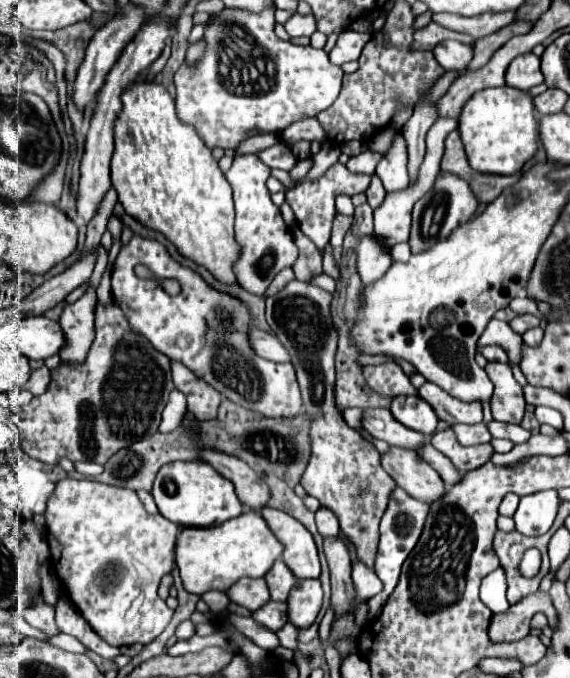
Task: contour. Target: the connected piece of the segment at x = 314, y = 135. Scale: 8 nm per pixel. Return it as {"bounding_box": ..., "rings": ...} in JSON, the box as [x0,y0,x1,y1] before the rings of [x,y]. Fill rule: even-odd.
{"bounding_box":[281,118,325,146],"rings":[[[305,118],[301,122],[291,124],[289,130],[285,130],[281,134],[281,138],[283,140],[289,140],[289,146],[295,144],[297,140],[317,140],[317,142],[325,142],[325,130],[317,122],[317,118]]]}

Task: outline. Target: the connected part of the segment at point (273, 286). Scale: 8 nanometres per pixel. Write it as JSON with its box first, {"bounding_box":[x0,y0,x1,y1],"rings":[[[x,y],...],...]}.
{"bounding_box":[265,268,295,298],"rings":[[[285,268],[285,270],[281,270],[275,278],[273,278],[273,282],[269,284],[269,288],[267,288],[267,292],[265,292],[265,298],[269,298],[269,294],[277,294],[283,286],[287,286],[287,282],[291,282],[295,278],[295,274],[293,274],[293,270],[291,268]]]}

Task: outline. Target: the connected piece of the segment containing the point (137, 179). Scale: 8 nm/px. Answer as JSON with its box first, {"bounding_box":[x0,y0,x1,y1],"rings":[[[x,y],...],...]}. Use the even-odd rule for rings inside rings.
{"bounding_box":[111,82,241,284],"rings":[[[135,82],[121,96],[123,110],[115,122],[115,152],[111,158],[111,186],[119,194],[125,212],[143,226],[161,232],[183,258],[205,266],[219,282],[237,284],[233,266],[241,254],[233,234],[233,200],[231,186],[193,126],[179,122],[175,114],[175,100],[169,92],[153,82]]]}

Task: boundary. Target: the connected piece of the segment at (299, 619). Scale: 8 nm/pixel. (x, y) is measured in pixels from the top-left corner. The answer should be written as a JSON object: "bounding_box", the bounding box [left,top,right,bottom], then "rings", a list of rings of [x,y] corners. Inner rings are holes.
{"bounding_box":[287,580,323,628],"rings":[[[297,580],[297,586],[289,592],[287,606],[289,606],[289,622],[297,628],[309,628],[321,608],[323,590],[321,582],[317,580]]]}

